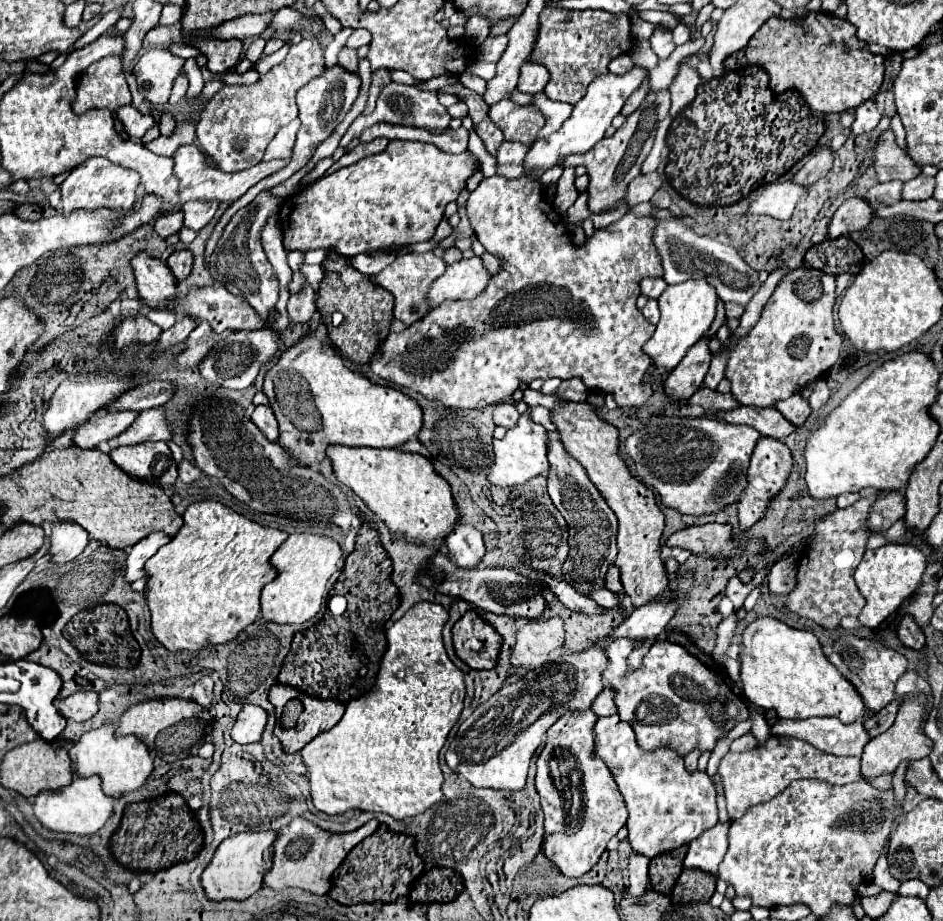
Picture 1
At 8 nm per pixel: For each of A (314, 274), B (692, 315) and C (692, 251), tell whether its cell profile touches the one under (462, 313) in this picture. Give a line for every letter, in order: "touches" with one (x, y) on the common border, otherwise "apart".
A: apart
B: touches (649, 358)
C: touches (651, 238)

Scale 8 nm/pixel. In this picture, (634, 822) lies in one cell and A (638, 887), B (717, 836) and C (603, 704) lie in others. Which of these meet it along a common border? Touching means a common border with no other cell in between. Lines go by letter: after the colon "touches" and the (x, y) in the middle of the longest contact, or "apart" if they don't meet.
A: touches (642, 854)
B: touches (703, 832)
C: touches (607, 716)

